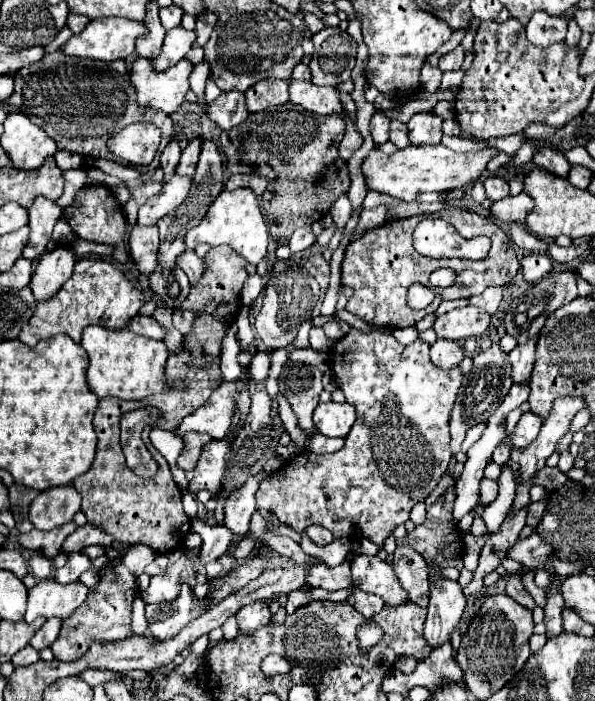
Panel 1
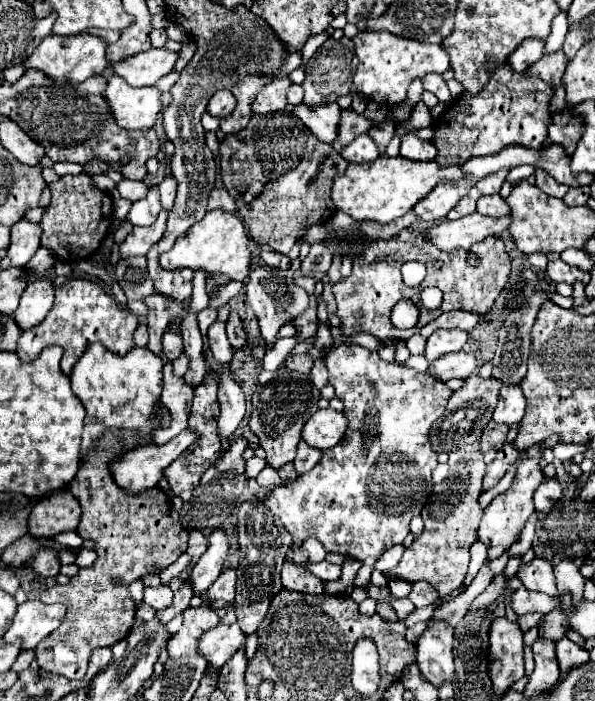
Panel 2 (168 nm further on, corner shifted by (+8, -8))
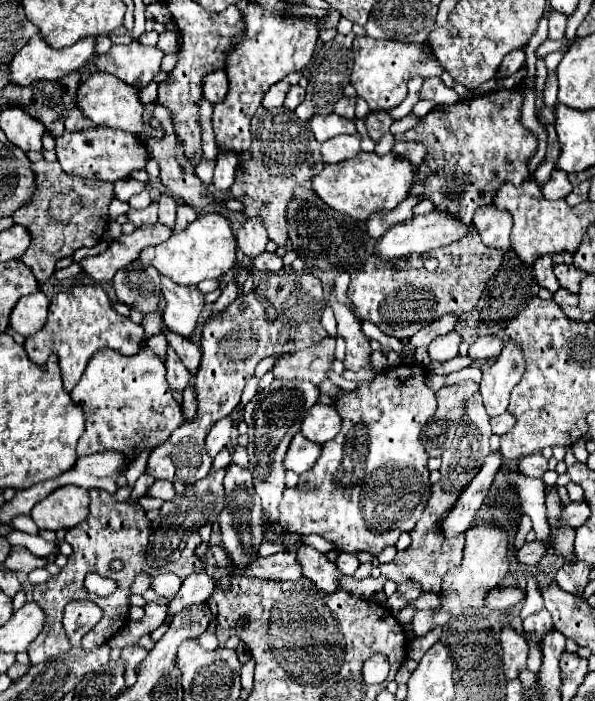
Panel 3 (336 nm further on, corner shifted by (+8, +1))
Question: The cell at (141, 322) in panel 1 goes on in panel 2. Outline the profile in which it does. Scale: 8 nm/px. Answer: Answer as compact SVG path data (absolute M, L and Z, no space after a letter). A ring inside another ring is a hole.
M167 331L163 335L163 351L173 361L177 357L181 357L181 353L183 353L183 339L181 339L181 335L179 333L173 333L173 331Z

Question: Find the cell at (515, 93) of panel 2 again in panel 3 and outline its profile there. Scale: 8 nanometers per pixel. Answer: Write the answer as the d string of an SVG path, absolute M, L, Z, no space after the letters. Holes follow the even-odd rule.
M529 66L519 86L475 96L467 100L467 106L435 106L415 128L395 136L395 140L421 140L427 146L425 162L437 180L427 180L423 198L433 200L437 210L457 214L463 222L471 222L473 210L493 202L505 182L517 184L529 176L525 162L537 150L537 136L521 124L521 108L525 92L533 90L533 86L535 66Z

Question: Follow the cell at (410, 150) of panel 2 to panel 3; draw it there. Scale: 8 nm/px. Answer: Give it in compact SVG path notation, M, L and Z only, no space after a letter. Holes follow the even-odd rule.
M397 142L393 152L409 158L409 162L413 162L413 166L419 166L427 154L423 142Z

